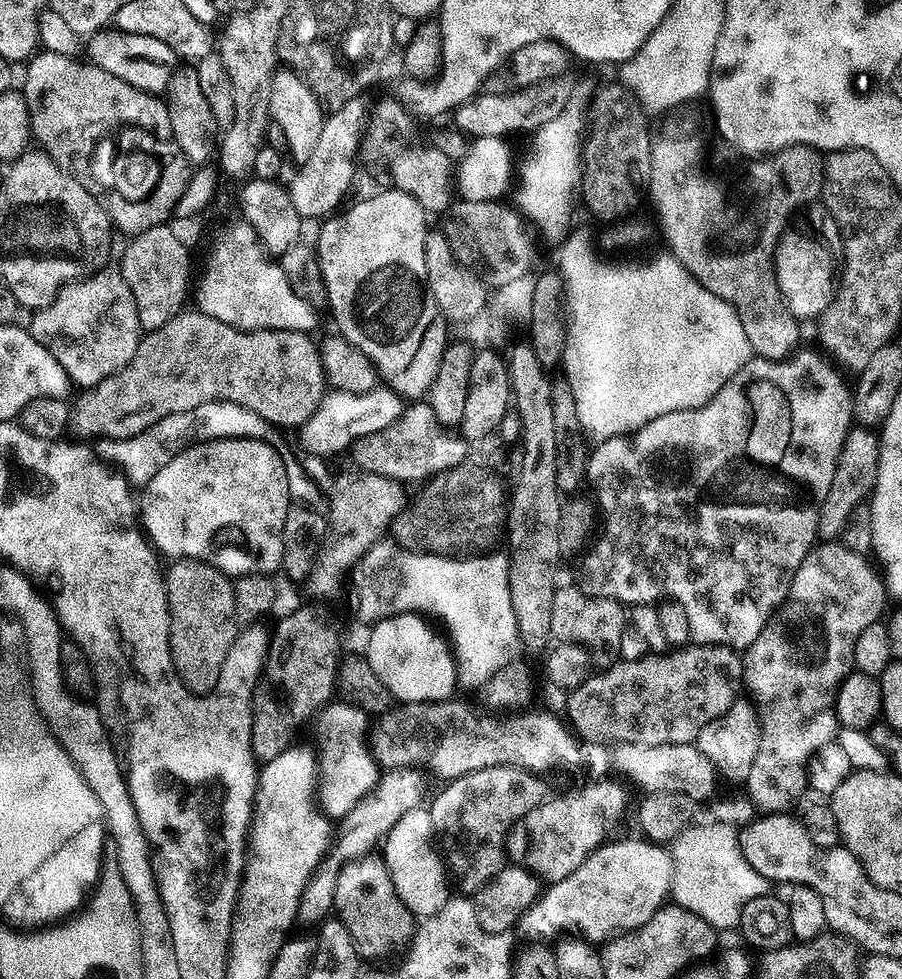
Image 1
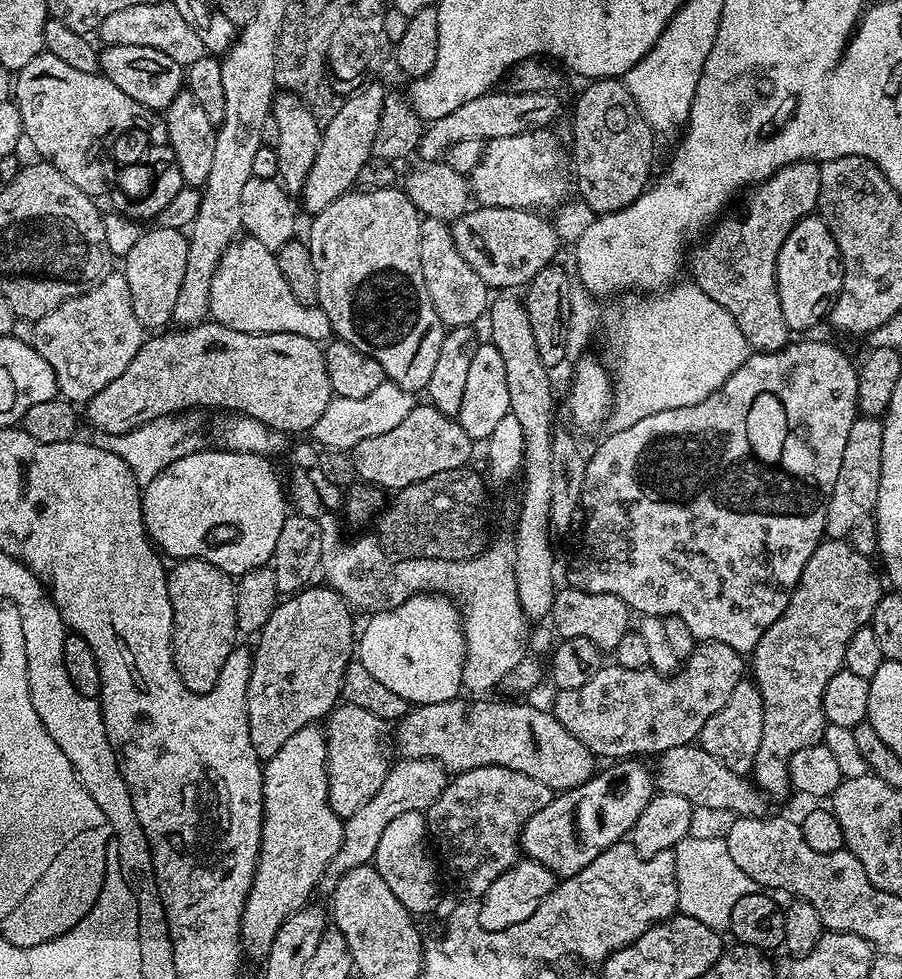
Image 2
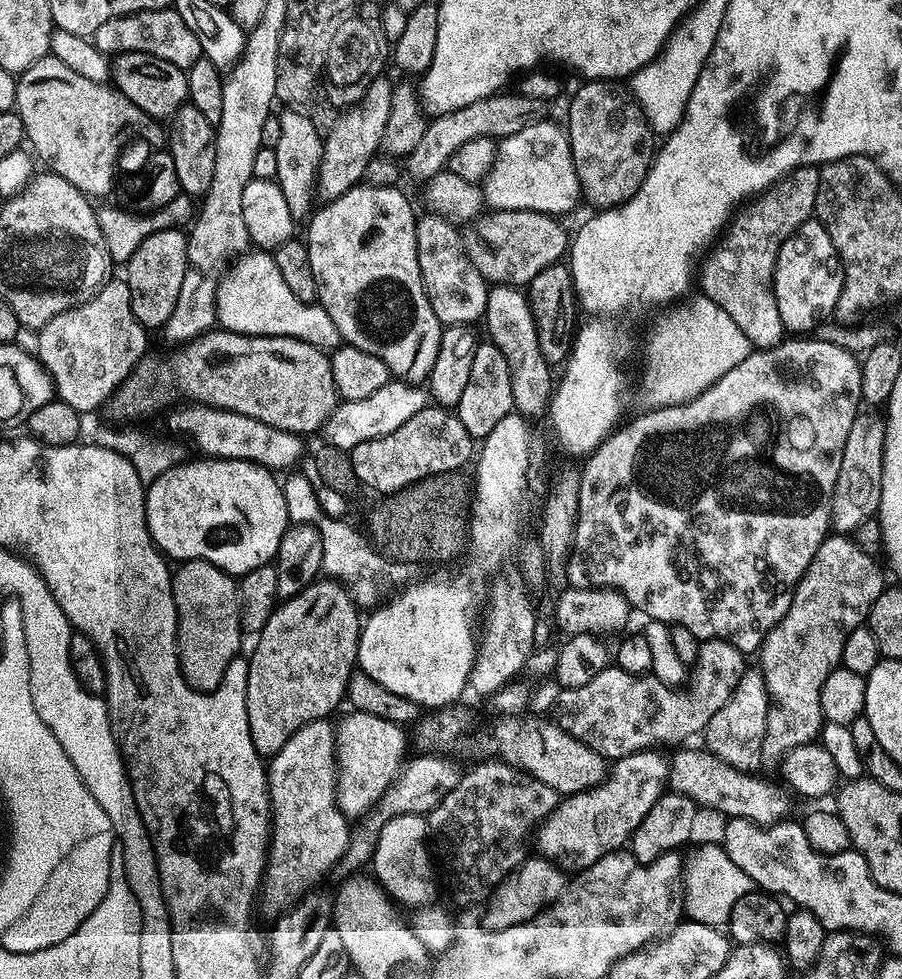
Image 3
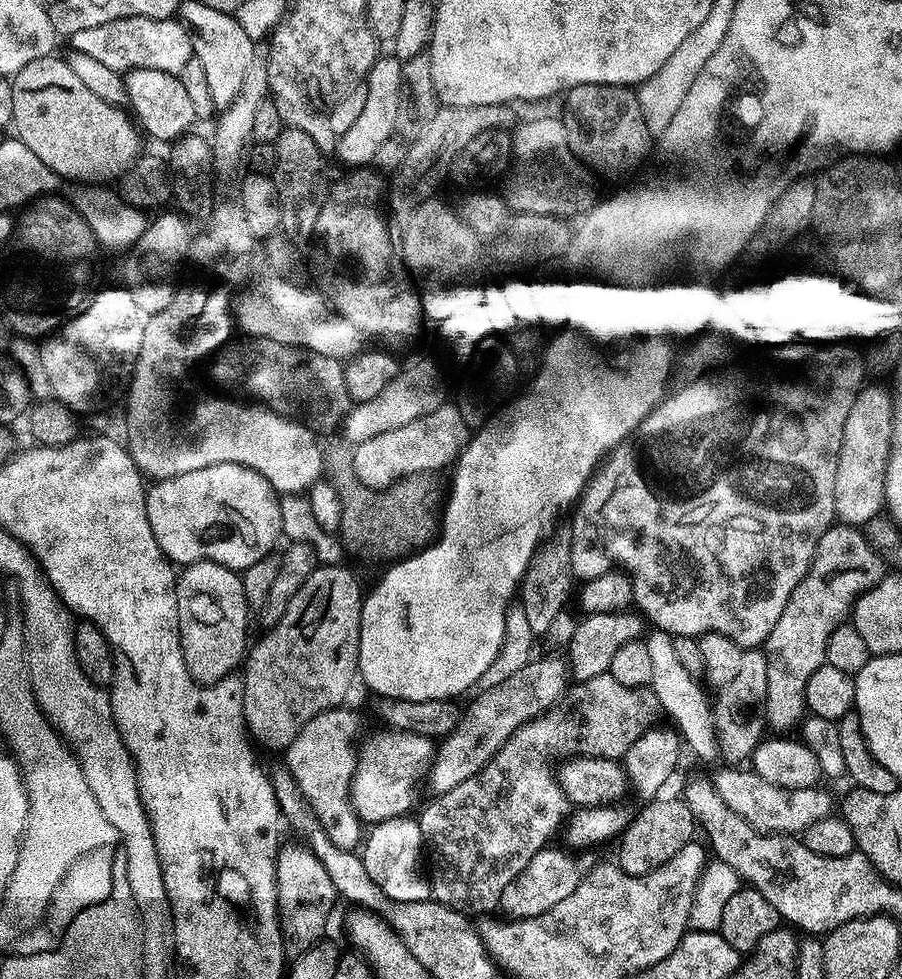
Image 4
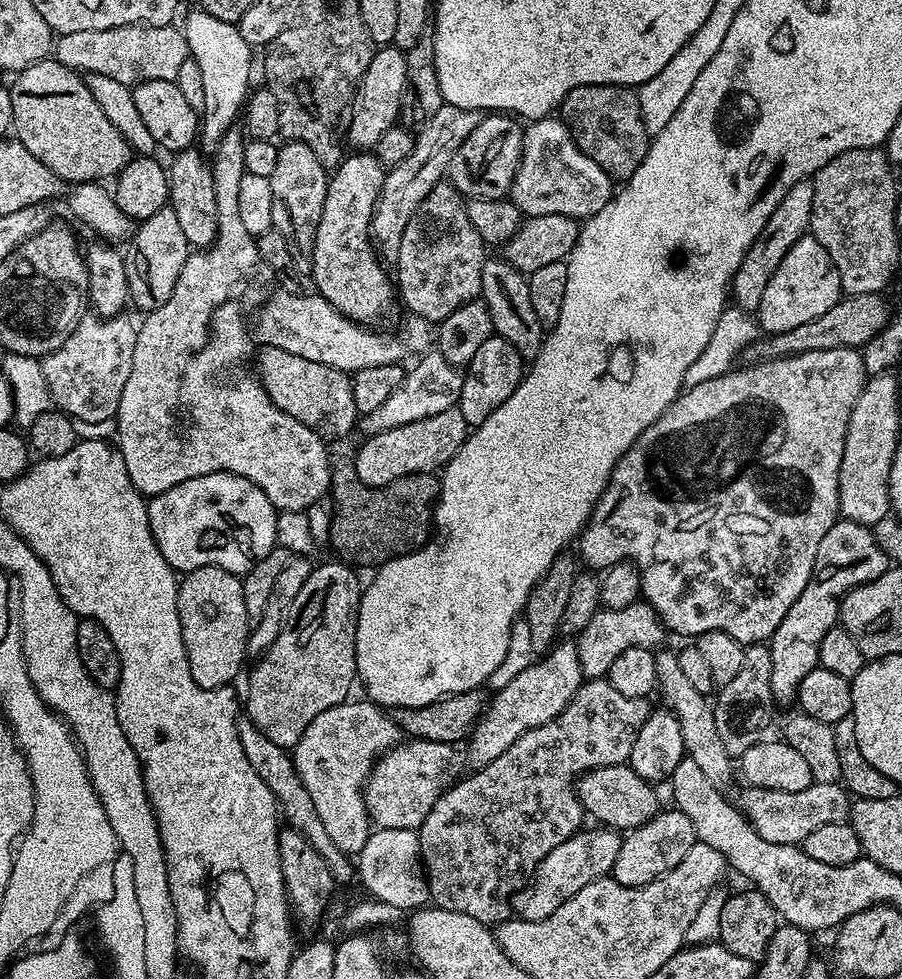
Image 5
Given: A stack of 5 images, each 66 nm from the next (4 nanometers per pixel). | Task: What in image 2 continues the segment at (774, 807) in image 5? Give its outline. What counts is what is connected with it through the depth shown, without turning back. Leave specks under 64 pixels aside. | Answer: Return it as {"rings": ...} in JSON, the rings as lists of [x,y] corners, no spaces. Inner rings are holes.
{"rings":[[[695,743],[674,746],[659,757],[660,769],[654,772],[659,791],[682,794],[697,809],[713,808],[716,812],[736,812],[740,818],[760,818],[765,815],[766,797],[747,775],[730,770],[714,754]]]}

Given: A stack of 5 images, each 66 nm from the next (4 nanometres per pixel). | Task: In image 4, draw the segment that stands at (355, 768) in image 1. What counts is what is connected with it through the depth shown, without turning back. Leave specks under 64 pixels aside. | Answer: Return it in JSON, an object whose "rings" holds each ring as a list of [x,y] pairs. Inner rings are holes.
{"rings":[[[380,730],[358,748],[358,759],[352,779],[352,808],[365,825],[381,824],[395,816],[411,813],[416,783],[421,783],[434,759],[434,744],[422,734]]]}

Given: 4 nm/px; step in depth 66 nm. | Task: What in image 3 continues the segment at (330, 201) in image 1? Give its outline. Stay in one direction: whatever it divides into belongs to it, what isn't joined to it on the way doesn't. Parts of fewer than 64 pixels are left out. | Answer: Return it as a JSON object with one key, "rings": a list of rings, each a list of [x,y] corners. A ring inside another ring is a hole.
{"rings":[[[381,74],[370,82],[364,99],[355,104],[332,128],[332,133],[324,136],[324,149],[320,163],[320,179],[318,192],[325,201],[346,194],[346,190],[357,187],[364,180],[367,163],[381,151],[386,122],[390,119],[392,110],[391,94],[393,81],[387,80],[387,75]]]}

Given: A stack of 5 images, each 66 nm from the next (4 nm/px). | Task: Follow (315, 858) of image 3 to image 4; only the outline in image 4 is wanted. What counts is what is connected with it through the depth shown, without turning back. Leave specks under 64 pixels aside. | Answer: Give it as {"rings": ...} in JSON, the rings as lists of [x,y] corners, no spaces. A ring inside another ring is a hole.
{"rings":[[[348,706],[331,708],[306,722],[283,753],[283,763],[298,784],[298,790],[310,802],[312,813],[322,822],[330,842],[342,850],[356,850],[362,844],[362,822],[352,808],[352,779],[358,759],[358,748],[352,739],[360,728],[360,720]]]}

